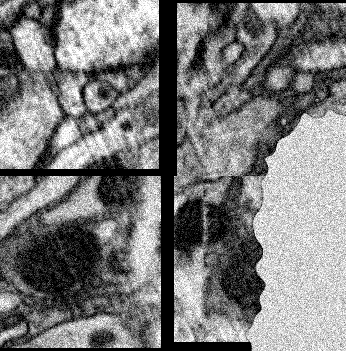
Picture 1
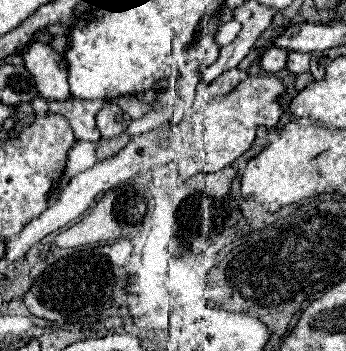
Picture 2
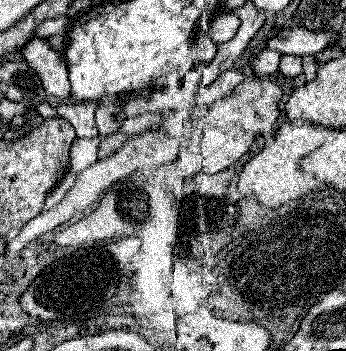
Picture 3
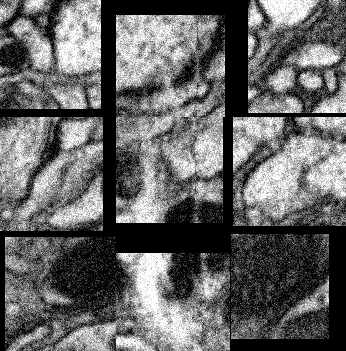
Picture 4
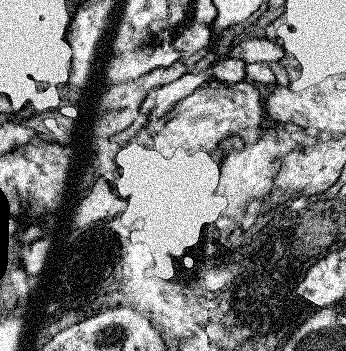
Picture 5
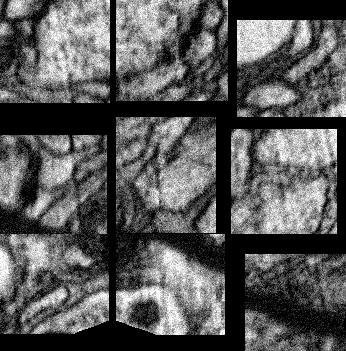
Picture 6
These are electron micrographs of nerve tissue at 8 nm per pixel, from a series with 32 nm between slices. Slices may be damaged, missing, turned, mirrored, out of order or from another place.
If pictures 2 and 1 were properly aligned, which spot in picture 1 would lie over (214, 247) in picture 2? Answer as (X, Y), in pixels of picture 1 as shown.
(213, 255)

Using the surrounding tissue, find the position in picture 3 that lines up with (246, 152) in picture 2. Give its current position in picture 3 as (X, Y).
(244, 154)

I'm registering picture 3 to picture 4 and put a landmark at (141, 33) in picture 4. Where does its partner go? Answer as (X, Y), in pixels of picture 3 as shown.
(147, 33)

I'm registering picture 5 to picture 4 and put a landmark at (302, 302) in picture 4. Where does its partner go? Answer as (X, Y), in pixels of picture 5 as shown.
(318, 317)

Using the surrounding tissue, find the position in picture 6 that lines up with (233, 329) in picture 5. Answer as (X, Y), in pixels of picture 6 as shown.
(268, 326)

